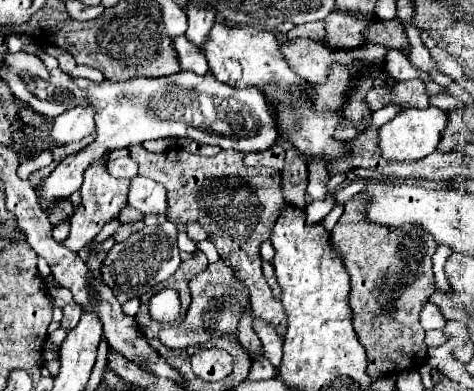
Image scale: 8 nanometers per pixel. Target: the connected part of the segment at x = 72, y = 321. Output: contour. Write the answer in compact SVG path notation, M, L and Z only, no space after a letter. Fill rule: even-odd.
M74 301L67 304L65 308L63 308L63 319L61 320L61 328L67 328L67 330L71 330L71 328L75 328L75 324L79 322L79 316L81 316L81 306L79 306Z

